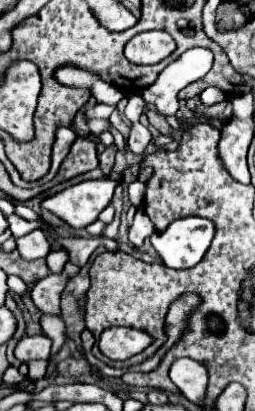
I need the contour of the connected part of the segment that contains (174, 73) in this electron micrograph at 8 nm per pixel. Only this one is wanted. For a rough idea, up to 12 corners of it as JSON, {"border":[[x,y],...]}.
{"border":[[189,48],[141,90],[163,116],[179,110],[177,92],[213,66],[207,48]]}

